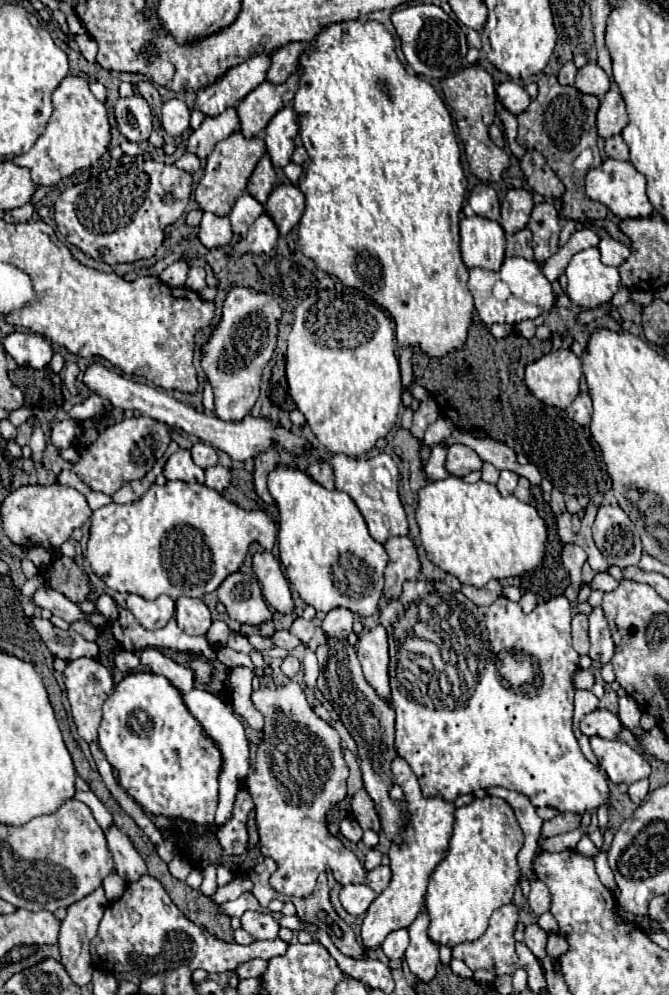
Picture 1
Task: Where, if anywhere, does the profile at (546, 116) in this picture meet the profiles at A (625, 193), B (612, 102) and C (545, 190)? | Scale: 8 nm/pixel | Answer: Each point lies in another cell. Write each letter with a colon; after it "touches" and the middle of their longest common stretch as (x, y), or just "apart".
A: touches (590, 197)
B: touches (595, 120)
C: touches (550, 168)

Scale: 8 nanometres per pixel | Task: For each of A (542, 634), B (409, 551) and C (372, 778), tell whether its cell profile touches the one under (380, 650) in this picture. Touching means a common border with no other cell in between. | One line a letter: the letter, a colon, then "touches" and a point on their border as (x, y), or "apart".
A: touches (388, 660)
B: apart
C: touches (366, 679)

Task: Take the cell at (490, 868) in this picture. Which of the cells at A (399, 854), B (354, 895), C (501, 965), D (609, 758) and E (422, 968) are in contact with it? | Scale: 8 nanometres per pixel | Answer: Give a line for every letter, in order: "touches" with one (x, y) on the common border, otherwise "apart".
A: touches (441, 858)
B: apart
C: touches (486, 926)
D: apart
E: touches (429, 926)

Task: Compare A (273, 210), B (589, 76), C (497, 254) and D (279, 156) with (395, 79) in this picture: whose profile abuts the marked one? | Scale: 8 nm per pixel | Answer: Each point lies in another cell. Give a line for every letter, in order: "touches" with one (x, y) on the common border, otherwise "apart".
A: touches (304, 203)
B: apart
C: touches (460, 243)
D: touches (296, 120)

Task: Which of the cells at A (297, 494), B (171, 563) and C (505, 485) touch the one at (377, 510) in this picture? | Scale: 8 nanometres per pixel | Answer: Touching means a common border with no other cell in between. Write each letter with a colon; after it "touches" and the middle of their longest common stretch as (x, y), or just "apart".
A: touches (361, 514)
B: apart
C: apart

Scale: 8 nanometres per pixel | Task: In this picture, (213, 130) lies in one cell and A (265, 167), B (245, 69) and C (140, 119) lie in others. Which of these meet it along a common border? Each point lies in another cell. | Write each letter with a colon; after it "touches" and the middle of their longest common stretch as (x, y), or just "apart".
A: apart
B: touches (220, 113)
C: apart

